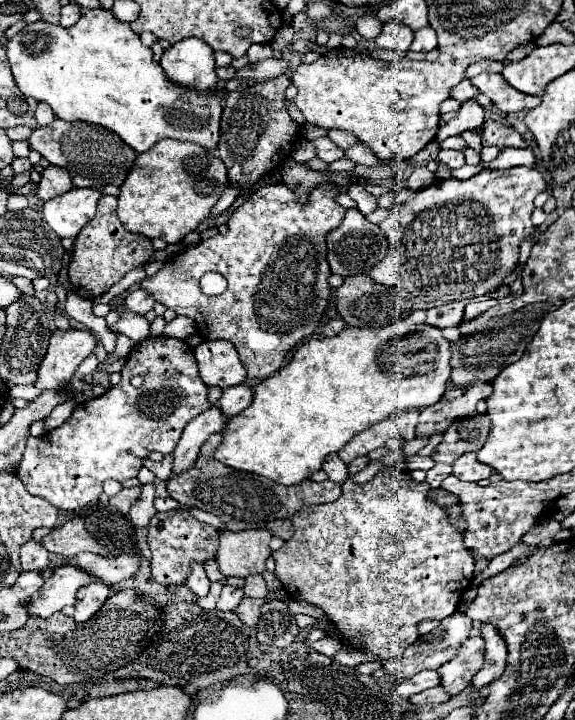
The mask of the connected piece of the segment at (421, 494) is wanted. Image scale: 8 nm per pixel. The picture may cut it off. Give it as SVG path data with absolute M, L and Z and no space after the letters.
M387 465L383 467L371 481L367 483L357 483L353 481L351 477L341 485L343 489L343 495L333 501L333 503L325 503L325 505L309 505L309 507L303 507L301 511L297 511L293 517L291 517L291 523L295 527L295 533L293 537L279 549L279 551L273 551L273 557L277 561L277 567L275 567L275 575L283 581L285 589L289 591L289 595L293 599L299 599L299 601L307 601L319 609L325 611L325 615L329 617L329 621L335 625L335 629L339 631L341 637L345 637L343 641L353 647L353 649L361 649L365 653L373 653L377 655L381 661L387 661L387 659L393 659L393 657L401 657L405 647L411 645L417 637L419 637L419 631L417 631L417 625L425 619L443 619L447 615L451 615L453 611L457 611L457 605L461 603L461 595L463 591L471 585L471 577L473 577L473 555L471 551L463 545L463 535L447 521L447 513L443 511L443 507L439 507L437 503L431 503L427 499L427 491L431 489L427 483L417 483L411 479L411 475L407 471L403 471L401 467L397 465Z

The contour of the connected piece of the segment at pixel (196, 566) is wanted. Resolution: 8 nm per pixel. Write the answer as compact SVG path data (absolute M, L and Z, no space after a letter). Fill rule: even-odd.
M193 563L193 565L191 565L191 573L189 573L185 585L187 585L197 597L205 597L205 595L209 593L211 581L207 579L207 575L205 575L201 563Z

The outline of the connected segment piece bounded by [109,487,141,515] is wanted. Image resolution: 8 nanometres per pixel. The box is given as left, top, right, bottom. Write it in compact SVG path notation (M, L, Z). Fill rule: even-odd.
M131 487L131 489L123 489L119 495L115 495L115 497L111 497L109 499L109 503L113 505L113 507L117 507L121 513L129 513L129 507L131 507L131 503L133 501L137 501L137 497L141 495L141 489L139 487Z

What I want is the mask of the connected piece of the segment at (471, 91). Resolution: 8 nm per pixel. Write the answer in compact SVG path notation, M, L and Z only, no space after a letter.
M463 79L455 89L453 89L453 99L457 99L457 101L467 101L467 99L473 99L475 95L477 95L479 91L477 91L477 87L469 81L469 79Z

